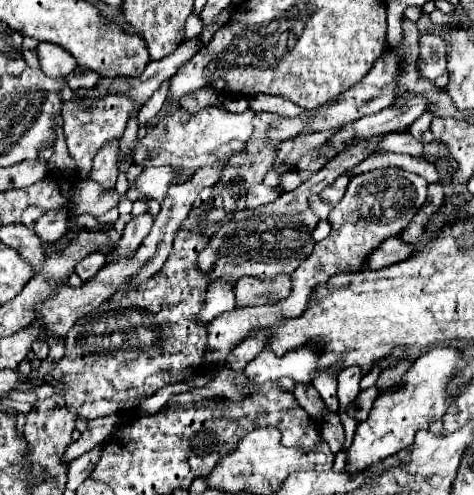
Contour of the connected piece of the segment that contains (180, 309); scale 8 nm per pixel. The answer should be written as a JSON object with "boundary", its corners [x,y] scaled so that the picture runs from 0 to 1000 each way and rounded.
{"boundary":[[[378,463],[369,475],[369,495],[361,503],[348,535],[293,580],[247,588],[209,628],[179,636],[150,661],[137,681],[137,717],[112,745],[112,766],[141,778],[141,822],[154,822],[158,838],[179,846],[200,846],[217,838],[255,834],[285,826],[306,802],[331,794],[331,786],[357,774],[382,774],[411,758],[428,741],[428,713],[437,701],[437,657],[416,653],[416,636],[432,608],[432,588],[441,580],[441,556],[420,543],[416,515],[441,491],[441,475]]]}

